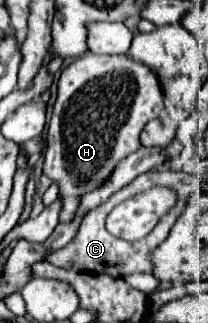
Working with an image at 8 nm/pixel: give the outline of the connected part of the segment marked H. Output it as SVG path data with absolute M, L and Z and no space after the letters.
M87 53L61 71L57 89L59 89L57 101L47 131L47 153L43 161L43 175L47 175L53 183L59 185L59 195L63 203L59 211L59 223L71 223L75 219L75 211L79 207L81 197L103 185L117 167L117 163L141 147L139 133L147 125L147 121L159 117L159 113L153 113L153 107L161 105L163 99L155 73L145 65L131 61L129 55Z

